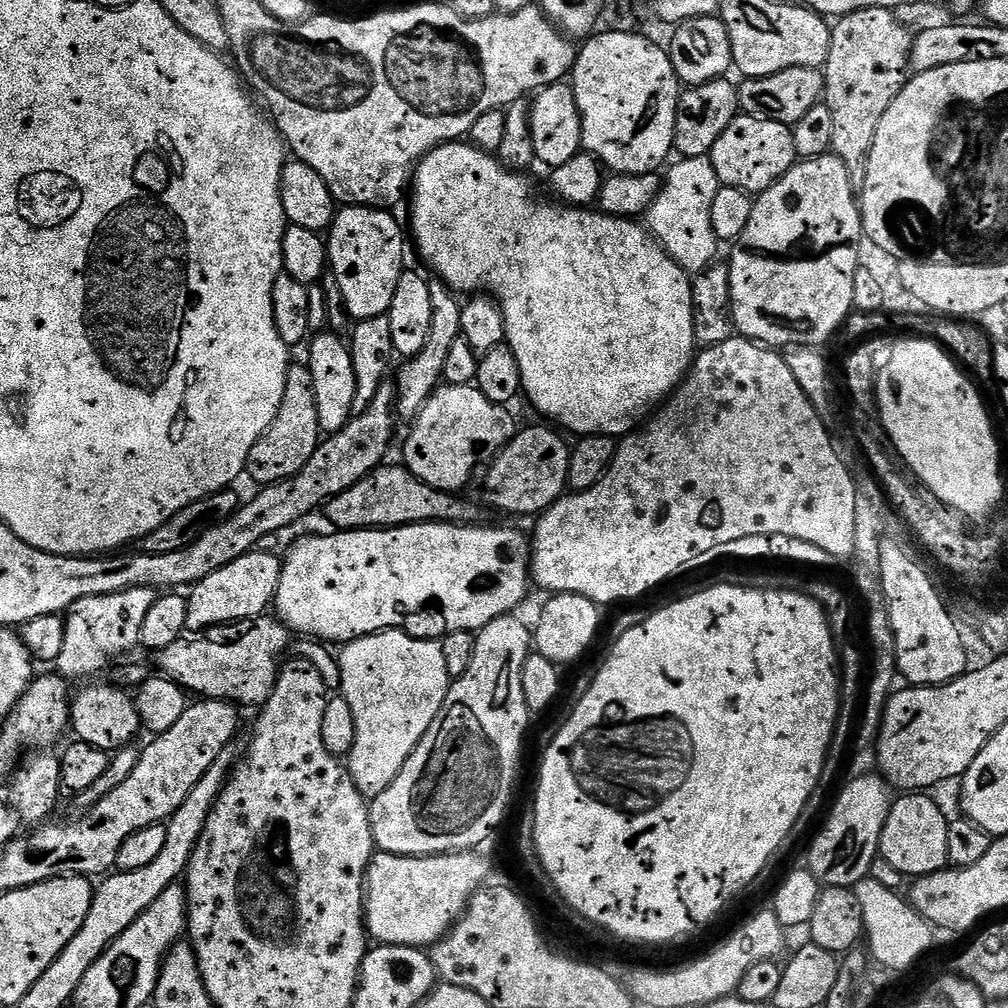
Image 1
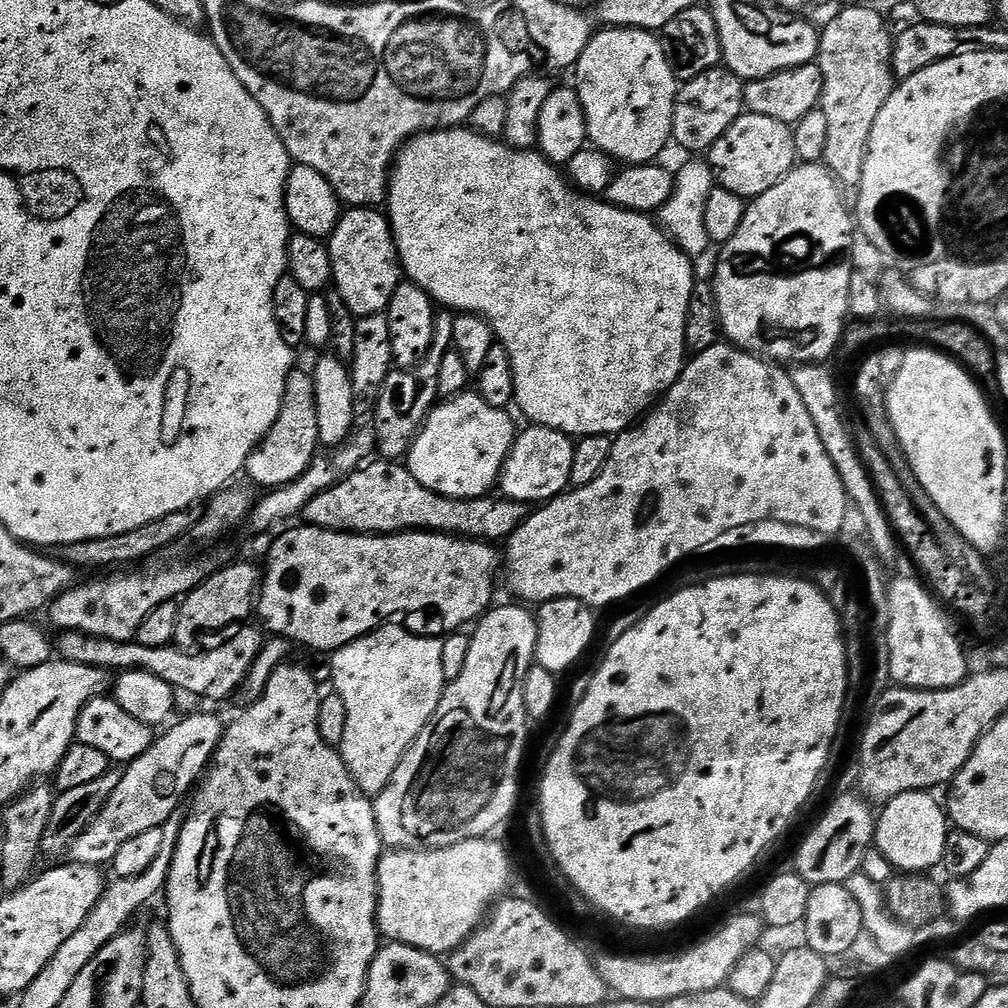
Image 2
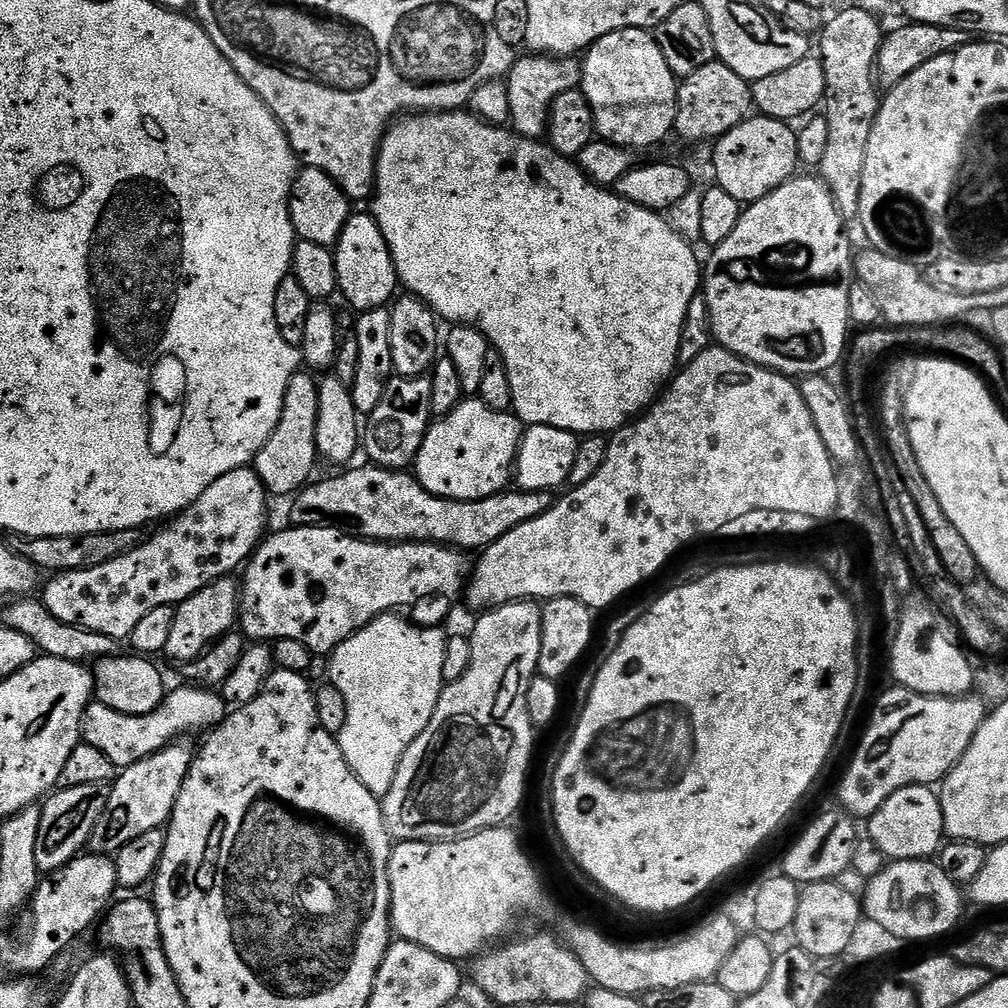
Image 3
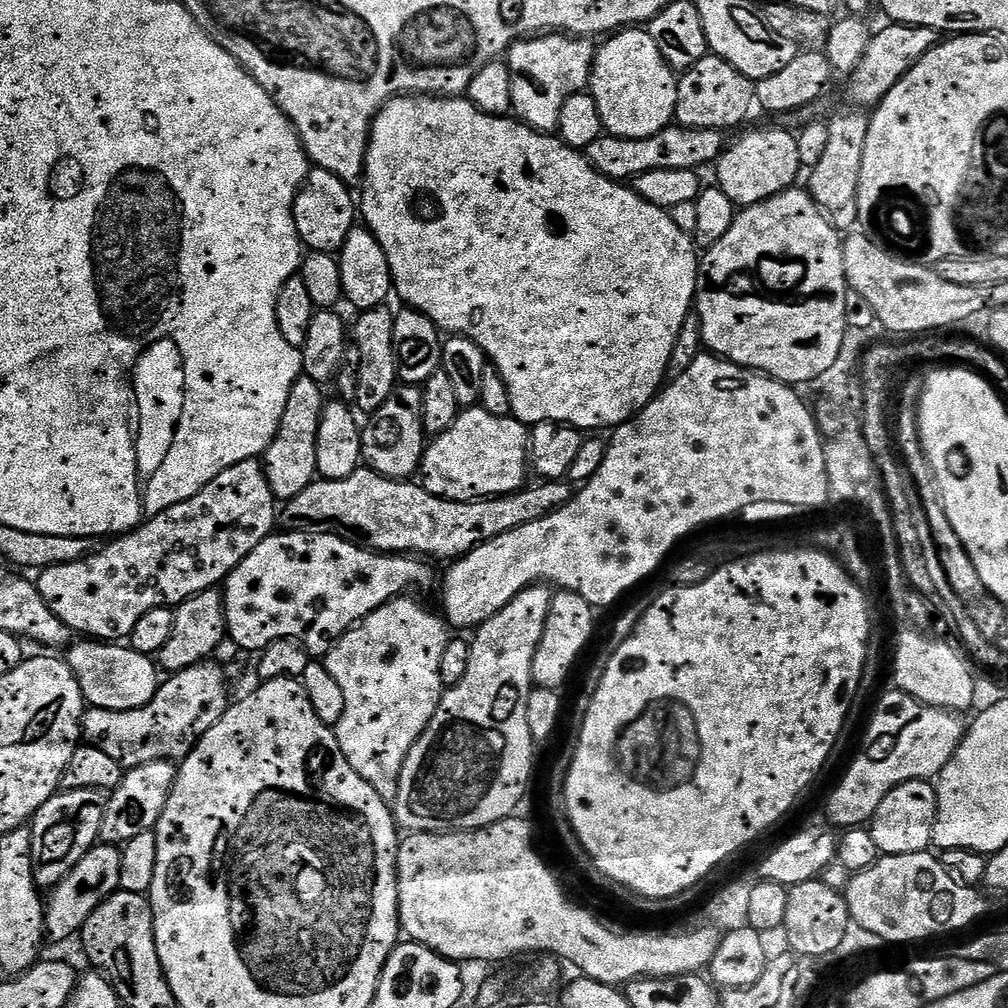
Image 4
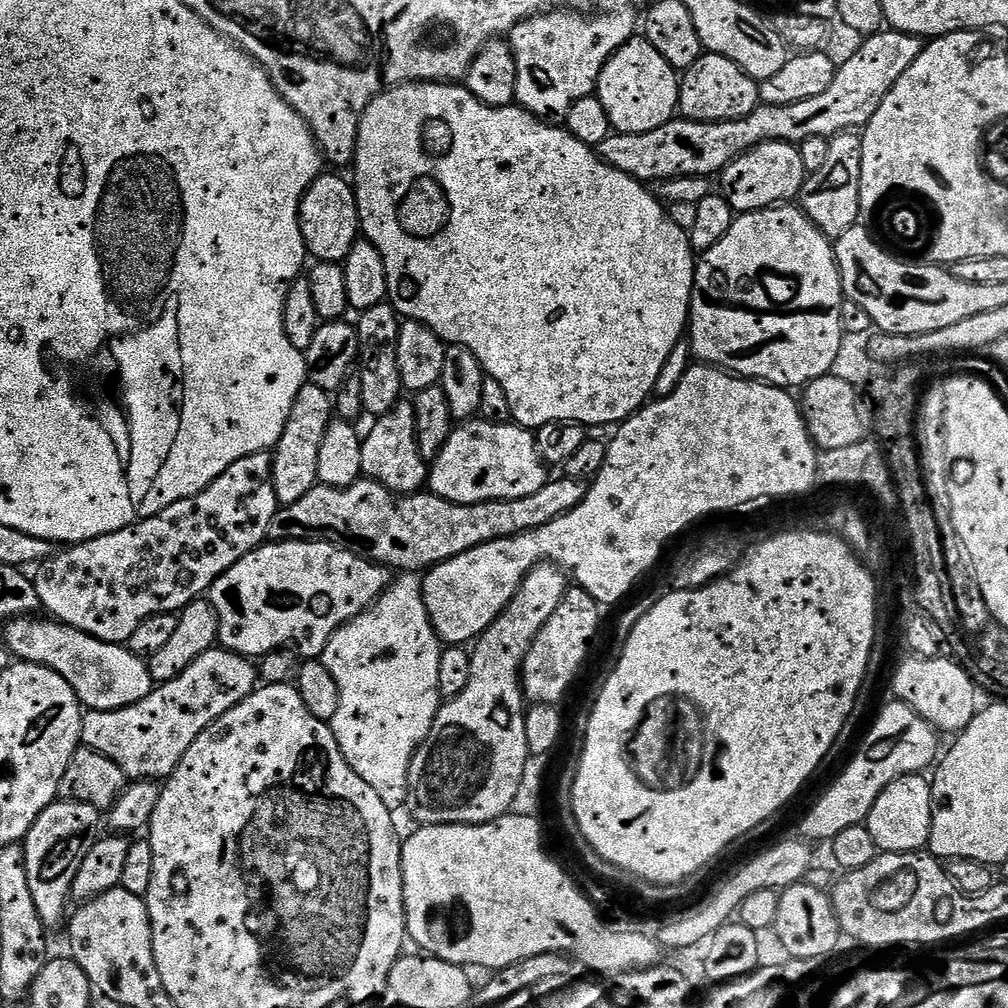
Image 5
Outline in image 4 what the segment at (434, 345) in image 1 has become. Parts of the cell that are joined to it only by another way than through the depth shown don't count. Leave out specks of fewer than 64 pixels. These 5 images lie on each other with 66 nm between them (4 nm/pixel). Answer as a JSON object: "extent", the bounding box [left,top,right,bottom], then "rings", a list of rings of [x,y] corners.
{"extent":[360,386,426,481],"rings":[[[398,386],[378,410],[367,417],[360,433],[362,460],[367,467],[391,480],[411,481],[424,462],[426,433],[422,414],[423,391],[416,386]]]}

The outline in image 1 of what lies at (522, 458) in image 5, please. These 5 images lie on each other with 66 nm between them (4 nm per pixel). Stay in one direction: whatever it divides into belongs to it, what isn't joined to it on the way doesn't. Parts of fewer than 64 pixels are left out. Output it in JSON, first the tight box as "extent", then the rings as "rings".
{"extent":[403,384,518,494],"rings":[[[444,384],[433,392],[409,427],[413,428],[404,444],[403,467],[434,490],[456,494],[464,490],[460,488],[467,489],[473,483],[476,467],[495,460],[500,449],[516,435],[518,425],[508,411],[505,405],[490,402],[490,398],[473,385]]]}

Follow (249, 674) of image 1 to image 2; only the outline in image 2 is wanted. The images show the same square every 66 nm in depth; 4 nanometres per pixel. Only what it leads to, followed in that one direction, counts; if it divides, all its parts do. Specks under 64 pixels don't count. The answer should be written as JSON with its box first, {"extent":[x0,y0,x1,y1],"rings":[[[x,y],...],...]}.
{"extent":[54,623,265,700],"rings":[[[241,623],[235,631],[228,634],[233,636],[225,635],[221,644],[216,644],[205,652],[175,646],[142,646],[132,640],[107,640],[101,636],[87,636],[84,632],[75,630],[61,631],[60,637],[55,637],[54,648],[59,659],[66,662],[91,668],[106,668],[116,674],[133,670],[154,674],[154,678],[162,678],[162,682],[166,682],[177,693],[189,692],[190,695],[201,696],[204,700],[224,700],[239,690],[240,683],[247,678],[248,671],[255,666],[256,659],[264,648],[265,633],[253,624]]]}

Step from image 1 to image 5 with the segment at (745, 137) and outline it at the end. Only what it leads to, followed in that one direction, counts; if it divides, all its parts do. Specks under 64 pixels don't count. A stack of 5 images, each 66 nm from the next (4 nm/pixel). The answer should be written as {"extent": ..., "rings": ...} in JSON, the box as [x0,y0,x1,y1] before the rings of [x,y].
{"extent":[718,140,806,214],"rings":[[[771,140],[769,144],[759,144],[749,152],[743,152],[734,162],[725,166],[724,171],[719,173],[718,184],[722,189],[722,195],[728,201],[733,213],[743,214],[746,212],[761,212],[763,208],[775,208],[787,205],[795,201],[800,195],[806,179],[806,173],[802,166],[802,154],[795,144],[784,144],[781,140]]]}

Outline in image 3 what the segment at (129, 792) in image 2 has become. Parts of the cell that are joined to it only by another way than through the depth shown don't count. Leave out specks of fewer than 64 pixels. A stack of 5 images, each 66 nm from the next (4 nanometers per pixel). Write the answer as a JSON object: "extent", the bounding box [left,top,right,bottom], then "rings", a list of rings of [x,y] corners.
{"extent":[90,742,194,856],"rings":[[[184,742],[169,744],[153,756],[142,758],[142,762],[134,762],[134,766],[123,769],[115,777],[106,806],[92,832],[90,848],[93,853],[112,856],[119,848],[126,846],[130,838],[138,838],[138,834],[146,834],[146,830],[167,825],[174,810],[174,802],[182,790],[182,782],[186,782],[186,774],[194,755],[193,749],[188,749],[182,743]]]}

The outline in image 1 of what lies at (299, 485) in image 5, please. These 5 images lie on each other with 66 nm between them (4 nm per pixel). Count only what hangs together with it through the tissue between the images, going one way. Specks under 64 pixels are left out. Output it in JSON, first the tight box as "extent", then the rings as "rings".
{"extent":[246,363,321,486],"rings":[[[289,363],[286,390],[282,390],[282,406],[278,406],[278,414],[274,414],[274,422],[270,422],[262,438],[258,438],[258,442],[254,442],[250,450],[246,469],[247,479],[257,480],[257,485],[267,486],[298,474],[302,466],[310,462],[321,439],[318,402],[314,402],[314,378],[307,363]]]}

